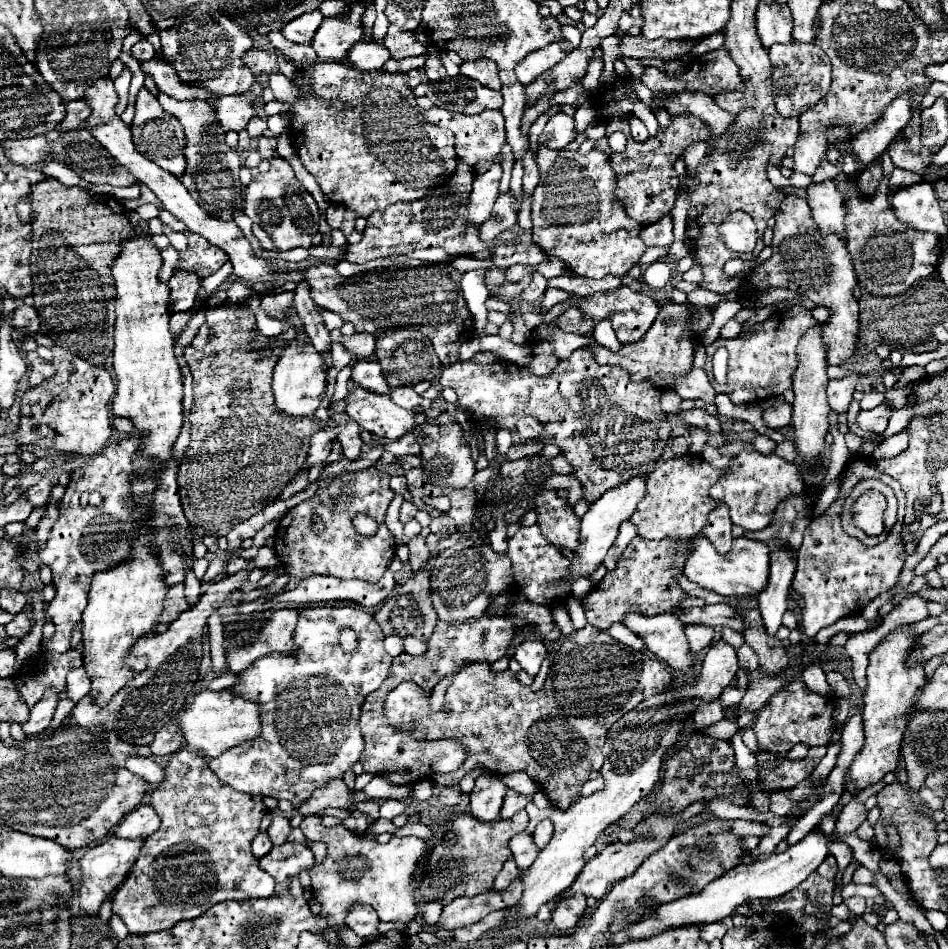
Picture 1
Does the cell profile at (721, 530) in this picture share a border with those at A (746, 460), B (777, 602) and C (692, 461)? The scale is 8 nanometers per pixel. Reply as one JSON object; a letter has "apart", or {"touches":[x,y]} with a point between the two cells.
{"A":{"touches":[729,512]},"B":"apart","C":{"touches":[707,518]}}

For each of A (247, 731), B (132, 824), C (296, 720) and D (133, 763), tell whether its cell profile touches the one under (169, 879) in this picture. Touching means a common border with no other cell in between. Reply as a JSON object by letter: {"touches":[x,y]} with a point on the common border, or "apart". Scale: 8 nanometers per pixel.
{"A":{"touches":[195,754]},"B":{"touches":[158,817]},"C":{"touches":[226,783]},"D":{"touches":[163,774]}}

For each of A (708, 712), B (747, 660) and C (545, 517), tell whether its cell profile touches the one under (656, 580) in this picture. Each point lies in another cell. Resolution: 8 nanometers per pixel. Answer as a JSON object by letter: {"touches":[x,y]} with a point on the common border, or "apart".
{"A":"apart","B":"apart","C":"apart"}

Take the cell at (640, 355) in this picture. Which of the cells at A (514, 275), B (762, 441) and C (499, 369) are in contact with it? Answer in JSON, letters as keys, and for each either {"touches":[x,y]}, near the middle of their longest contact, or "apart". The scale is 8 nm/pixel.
{"A":"apart","B":"apart","C":{"touches":[620,367]}}

